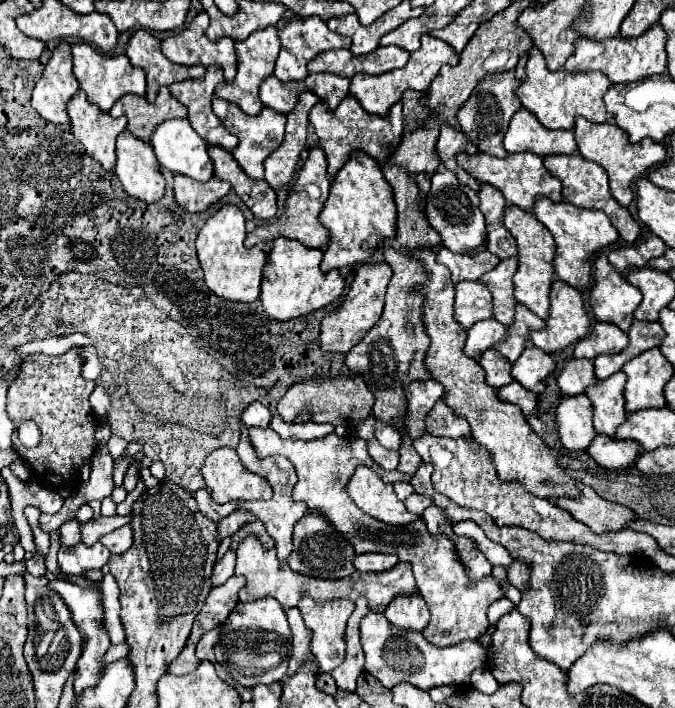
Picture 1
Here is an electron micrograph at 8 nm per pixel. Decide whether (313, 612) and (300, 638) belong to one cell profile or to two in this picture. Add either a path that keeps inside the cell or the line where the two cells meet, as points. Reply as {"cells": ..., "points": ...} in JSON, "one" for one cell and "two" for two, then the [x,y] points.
{"cells":"two","points":[[298,607],[302,613],[305,625],[311,631],[310,652],[312,652],[313,657],[316,657],[317,663]]}

